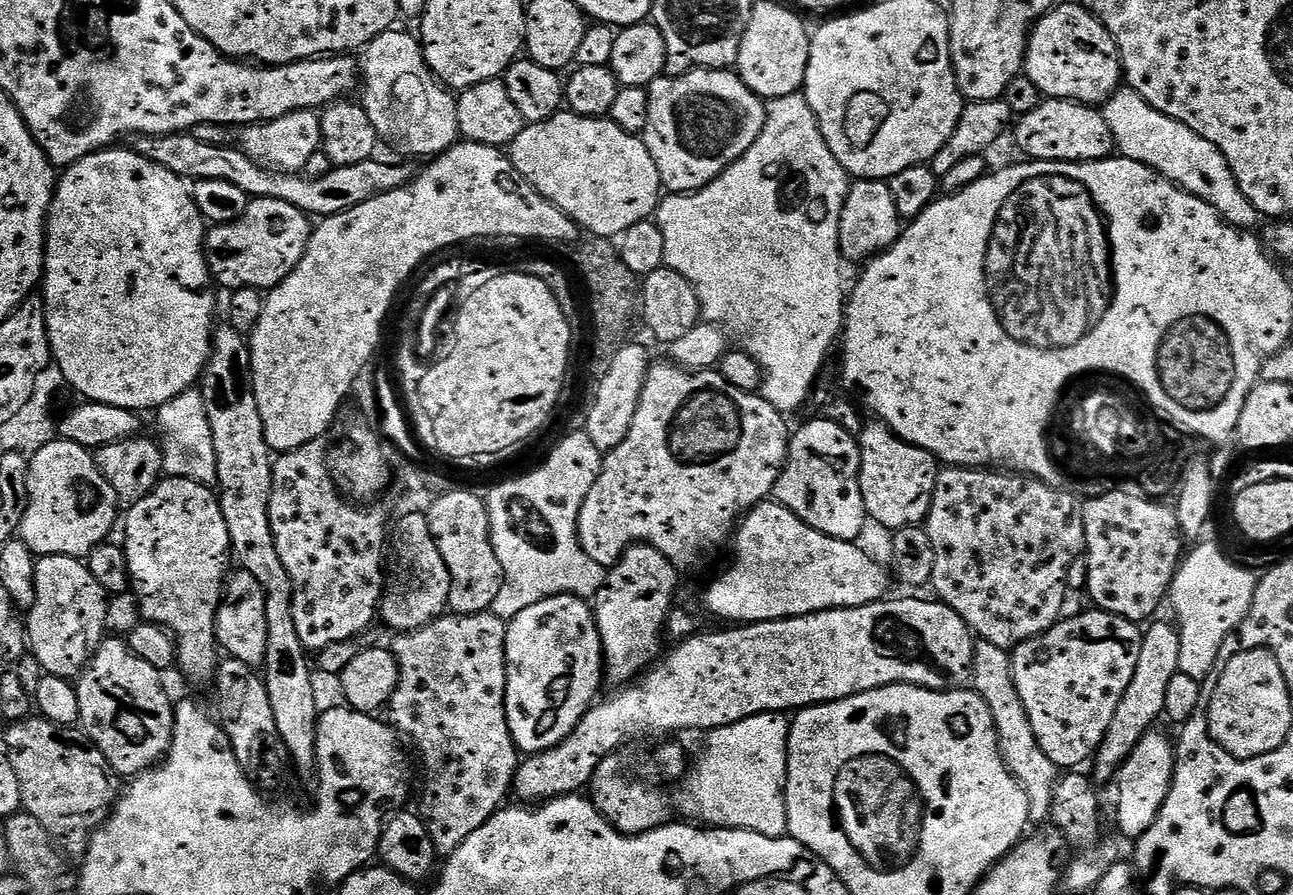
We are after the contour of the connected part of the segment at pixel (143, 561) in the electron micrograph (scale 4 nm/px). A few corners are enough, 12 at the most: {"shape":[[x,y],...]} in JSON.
{"shape":[[168,476],[123,517],[140,615],[189,681],[218,667],[219,495]]}

